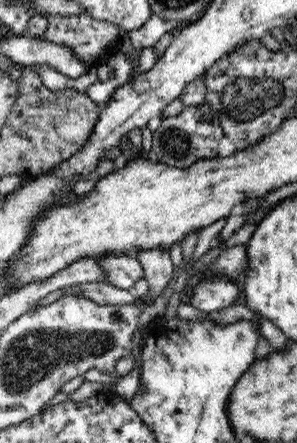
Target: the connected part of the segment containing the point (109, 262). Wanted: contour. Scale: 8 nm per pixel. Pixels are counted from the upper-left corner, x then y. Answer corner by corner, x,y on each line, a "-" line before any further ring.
123,254
102,255
96,262
106,275
106,283
119,289
128,290
138,279
144,279
143,266
137,258
129,258

